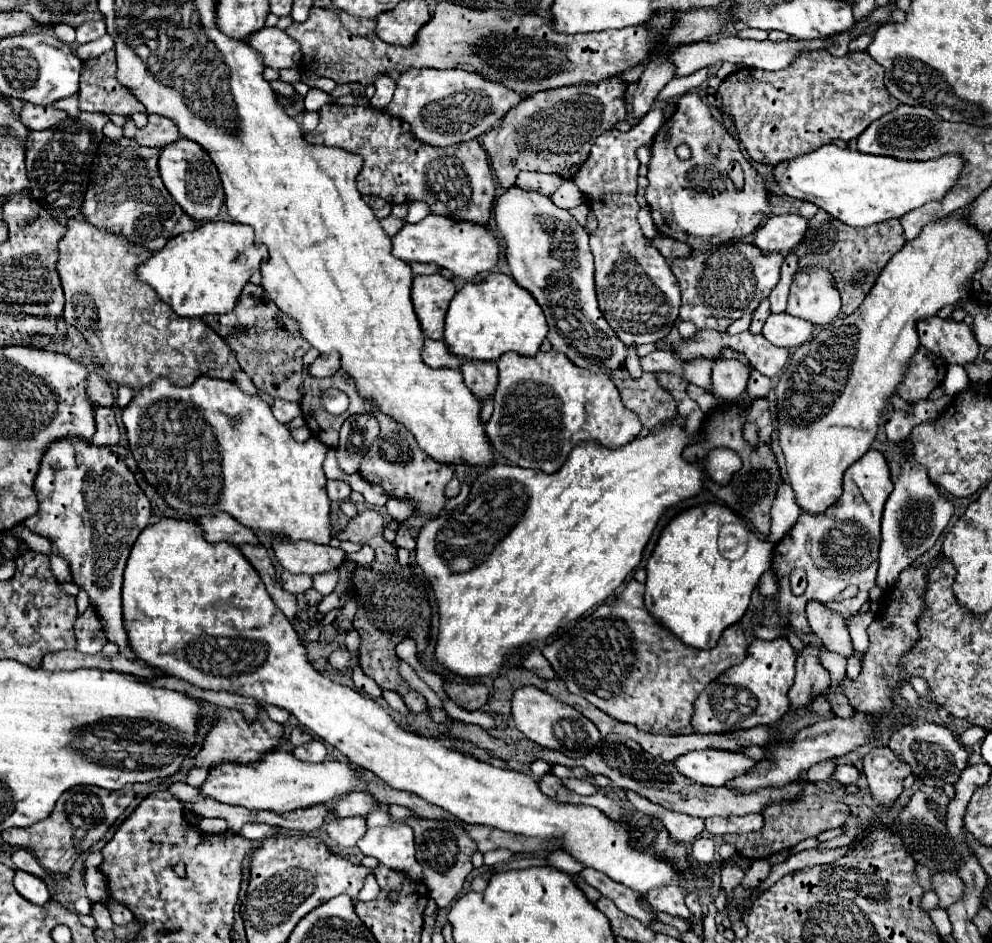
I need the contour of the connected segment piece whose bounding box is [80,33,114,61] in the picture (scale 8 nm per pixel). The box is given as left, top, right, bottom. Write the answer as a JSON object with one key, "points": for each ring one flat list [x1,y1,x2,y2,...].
{"points":[[106,33,104,37,100,37,100,39,96,39,96,41,92,41,92,43,86,43,86,45,82,45,82,61,86,61,86,59,92,59,92,57,98,57,98,55,102,55,102,53,106,53,106,51,110,51,114,47,114,39]]}

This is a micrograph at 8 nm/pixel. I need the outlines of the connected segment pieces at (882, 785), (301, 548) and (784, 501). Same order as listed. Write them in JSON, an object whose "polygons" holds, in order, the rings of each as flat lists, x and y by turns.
{"polygons":[[[874,747,864,757,864,773,874,799,888,805,898,799,902,793,902,781,912,773,912,769,892,749]],[[272,541,278,561,290,573,318,575,336,571,346,561,346,553,340,547,318,545,312,541]],[[782,481,782,485,778,487,778,497,772,505,772,533,768,537,772,543,778,543,780,537,784,537,788,529,794,527,800,515,800,507,794,501,796,499,794,499,792,487,786,481]]]}

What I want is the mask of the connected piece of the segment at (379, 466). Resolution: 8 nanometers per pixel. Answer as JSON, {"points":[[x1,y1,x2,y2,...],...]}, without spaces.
{"points":[[376,413,376,419,382,427,382,435,372,443,370,453,366,453,366,457,360,463,360,475,368,481,368,483,380,483,380,487,396,497,396,499,410,499,416,503,416,511,414,515,418,517,438,517,448,501,448,497,444,495,444,489,448,485,448,481,454,477,452,467,448,465,440,465,438,461,432,461,432,457,428,457,414,441,414,437,404,429,402,433,402,425,396,425,390,417,386,417,384,413]]}

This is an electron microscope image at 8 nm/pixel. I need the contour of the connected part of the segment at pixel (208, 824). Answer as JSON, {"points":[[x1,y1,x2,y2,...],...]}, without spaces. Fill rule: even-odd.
{"points":[[200,819,198,827,202,827,202,831,208,831,208,833,222,833,226,831,226,821,224,819]]}

